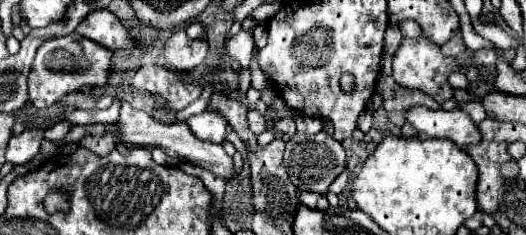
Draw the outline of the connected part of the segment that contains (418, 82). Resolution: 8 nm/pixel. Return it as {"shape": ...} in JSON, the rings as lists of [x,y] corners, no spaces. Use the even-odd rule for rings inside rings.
{"shape":[[[419,36],[419,38],[403,38],[399,50],[395,52],[393,58],[393,78],[397,82],[397,86],[403,88],[411,88],[411,90],[421,90],[425,94],[429,94],[437,104],[443,104],[447,100],[453,98],[453,88],[449,86],[447,78],[451,72],[463,72],[467,74],[471,80],[477,80],[477,68],[475,66],[461,66],[459,60],[455,58],[447,58],[441,54],[441,48],[435,46],[431,40]]]}

